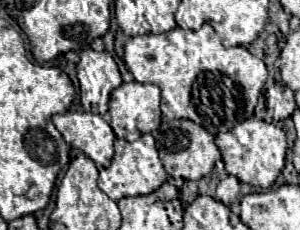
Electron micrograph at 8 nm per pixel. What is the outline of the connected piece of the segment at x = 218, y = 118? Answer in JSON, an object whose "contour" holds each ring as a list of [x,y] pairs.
{"contour":[[[204,24],[198,30],[182,30],[174,28],[166,34],[144,34],[134,36],[124,46],[124,62],[128,70],[132,72],[136,82],[142,84],[156,84],[161,90],[160,109],[166,118],[186,118],[192,122],[198,122],[204,130],[210,130],[210,134],[218,136],[220,132],[226,132],[234,128],[240,120],[246,120],[254,114],[256,100],[262,92],[262,86],[268,78],[266,64],[252,56],[246,48],[224,48],[218,34],[210,24]]]}

